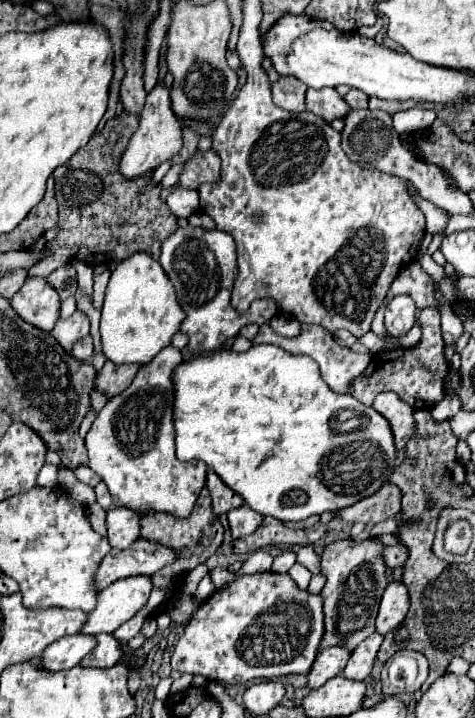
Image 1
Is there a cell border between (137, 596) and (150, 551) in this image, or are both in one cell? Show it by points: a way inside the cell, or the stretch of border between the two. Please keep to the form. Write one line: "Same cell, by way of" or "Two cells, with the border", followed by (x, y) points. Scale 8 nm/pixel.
Two cells, with the border (100, 591), (104, 590), (107, 586), (109, 586), (109, 584), (115, 582), (115, 580), (119, 580), (119, 578), (142, 575), (151, 577)

